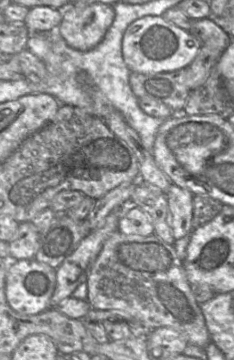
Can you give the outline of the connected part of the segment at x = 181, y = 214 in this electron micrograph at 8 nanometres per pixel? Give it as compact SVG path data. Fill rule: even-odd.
M171 184L166 191L169 207L169 225L175 240L190 234L193 231L193 197L188 189Z

